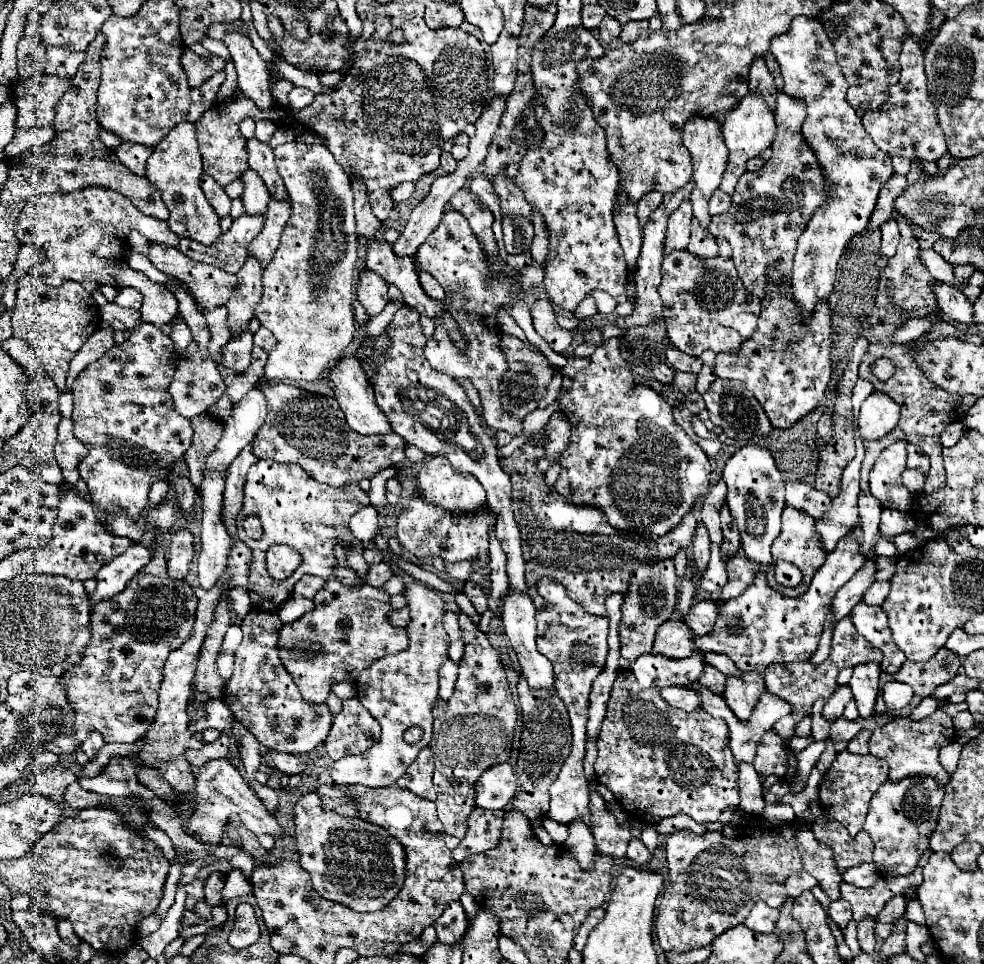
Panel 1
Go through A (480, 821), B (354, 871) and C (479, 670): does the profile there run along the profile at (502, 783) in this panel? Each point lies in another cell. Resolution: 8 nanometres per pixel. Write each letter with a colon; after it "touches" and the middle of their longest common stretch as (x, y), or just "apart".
A: touches (488, 808)
B: apart
C: touches (480, 775)

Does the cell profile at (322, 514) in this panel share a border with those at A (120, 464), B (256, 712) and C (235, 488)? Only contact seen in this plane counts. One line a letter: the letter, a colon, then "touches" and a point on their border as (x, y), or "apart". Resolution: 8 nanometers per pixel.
A: apart
B: touches (264, 610)
C: touches (243, 499)

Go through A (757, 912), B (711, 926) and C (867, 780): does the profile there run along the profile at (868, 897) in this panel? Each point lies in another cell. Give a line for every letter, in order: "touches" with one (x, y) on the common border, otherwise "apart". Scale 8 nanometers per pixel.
A: apart
B: touches (839, 889)
C: apart

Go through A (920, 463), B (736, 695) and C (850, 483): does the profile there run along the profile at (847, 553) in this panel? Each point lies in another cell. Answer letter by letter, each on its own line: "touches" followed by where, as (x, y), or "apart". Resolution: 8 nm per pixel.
A: apart
B: touches (753, 671)
C: touches (838, 541)

